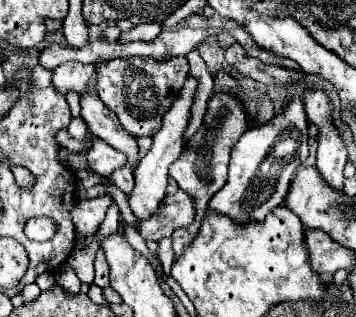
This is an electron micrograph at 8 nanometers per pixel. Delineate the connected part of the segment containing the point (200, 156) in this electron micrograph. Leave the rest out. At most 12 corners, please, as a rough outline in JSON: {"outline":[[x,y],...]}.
{"outline":[[209,99],[203,127],[169,167],[195,203],[195,221],[175,229],[181,257],[209,199],[225,185],[229,151],[247,129],[241,101]]}

